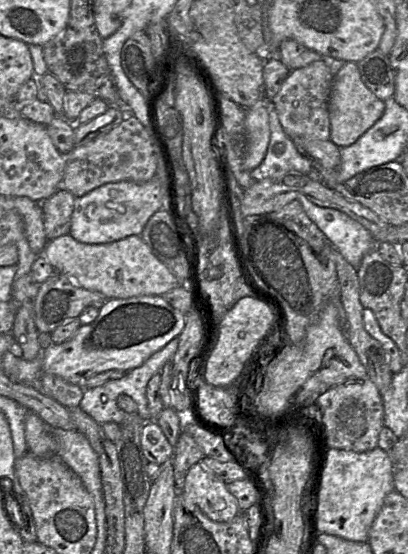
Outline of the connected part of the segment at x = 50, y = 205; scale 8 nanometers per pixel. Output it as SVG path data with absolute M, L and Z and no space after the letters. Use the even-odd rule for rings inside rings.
M59 189L50 198L44 201L35 201L41 203L47 243L51 233L56 228L71 221L75 198L76 197L68 190Z

